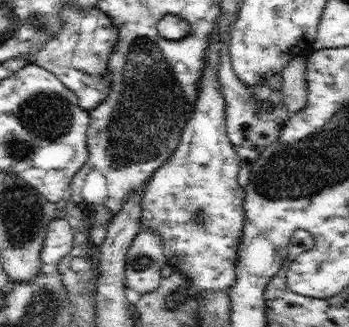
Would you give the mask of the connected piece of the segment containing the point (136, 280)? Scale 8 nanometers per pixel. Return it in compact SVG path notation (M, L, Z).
M141 229L126 254L126 288L139 294L152 293L164 279L162 267L167 264L159 233Z

